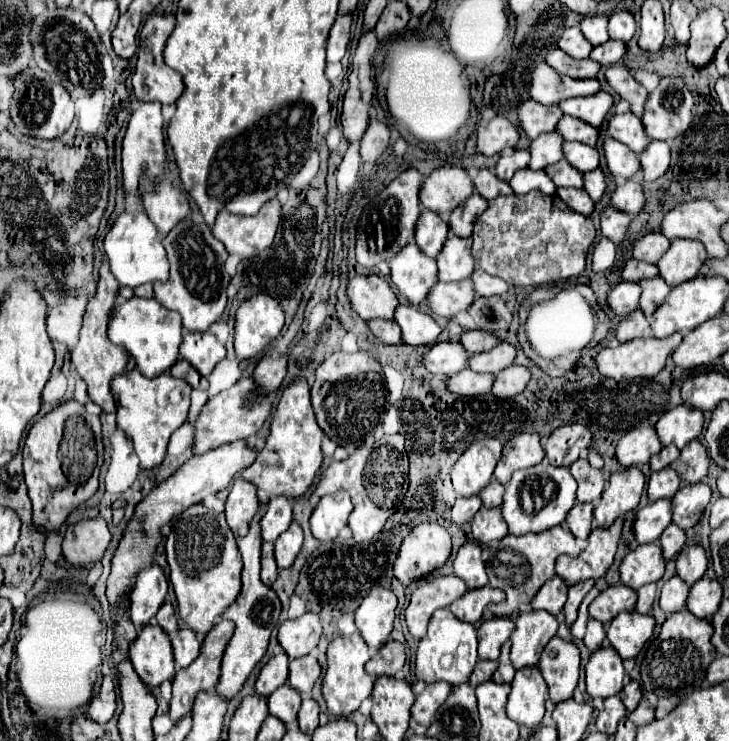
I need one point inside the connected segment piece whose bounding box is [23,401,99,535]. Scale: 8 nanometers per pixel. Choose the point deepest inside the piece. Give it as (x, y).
(53, 497)

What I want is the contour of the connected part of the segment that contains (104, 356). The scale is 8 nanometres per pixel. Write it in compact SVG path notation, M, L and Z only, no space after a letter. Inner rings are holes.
M103 261L101 269L99 269L99 283L97 283L97 293L95 297L89 299L87 303L87 311L83 315L83 327L81 327L81 337L77 347L71 353L71 361L77 369L77 373L81 375L81 379L87 383L87 393L91 397L93 403L97 403L105 413L115 413L115 399L111 395L111 381L113 377L135 369L135 359L119 345L111 343L107 337L107 321L111 315L111 309L115 305L115 297L117 297L117 289L119 289L119 281L115 281L115 277L109 271L107 261Z

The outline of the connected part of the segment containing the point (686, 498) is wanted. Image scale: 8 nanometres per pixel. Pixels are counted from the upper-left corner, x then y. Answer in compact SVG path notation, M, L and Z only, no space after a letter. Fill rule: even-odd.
M685 483L673 497L673 523L685 531L695 527L709 501L711 489L707 483Z

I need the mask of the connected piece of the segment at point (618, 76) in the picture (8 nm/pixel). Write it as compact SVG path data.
M615 63L605 71L605 77L607 77L609 85L621 95L621 99L631 103L631 111L637 117L643 117L643 105L649 97L649 91L639 81L633 79L631 69L625 67L623 63Z

